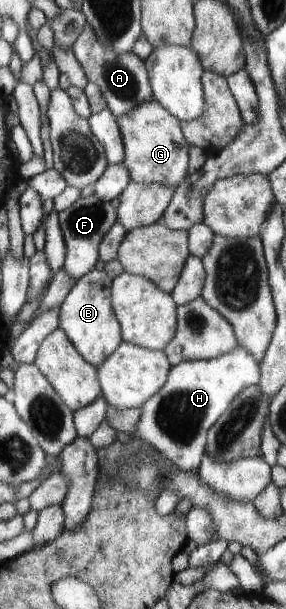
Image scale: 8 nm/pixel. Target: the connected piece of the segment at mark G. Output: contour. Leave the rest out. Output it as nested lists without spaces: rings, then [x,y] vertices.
[[[155,98],[139,103],[124,115],[115,118],[125,149],[123,164],[129,171],[131,181],[139,184],[174,186],[176,189],[186,177],[190,146],[182,133],[181,121]]]

